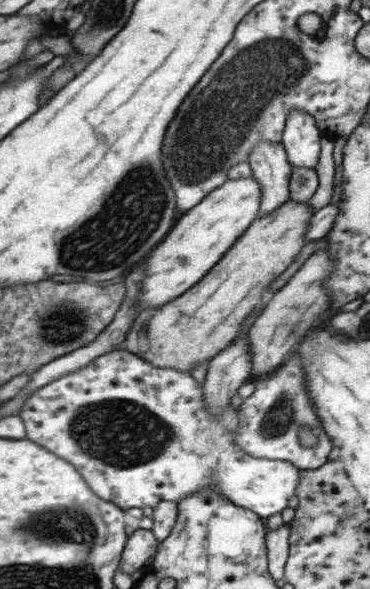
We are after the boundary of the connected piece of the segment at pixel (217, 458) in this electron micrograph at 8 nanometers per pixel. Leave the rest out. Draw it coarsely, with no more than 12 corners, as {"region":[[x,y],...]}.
{"region":[[117,349],[20,415],[123,510],[215,487],[261,518],[301,468],[236,446],[189,372]]}

